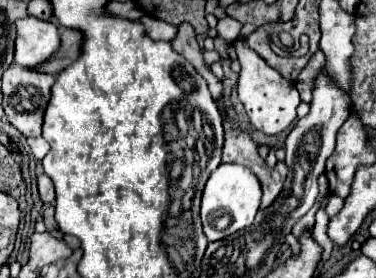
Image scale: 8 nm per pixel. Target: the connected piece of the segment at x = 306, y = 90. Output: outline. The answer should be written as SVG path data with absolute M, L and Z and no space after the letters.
M319 50L319 52L309 60L307 68L301 72L299 80L295 82L295 88L297 88L299 94L301 94L301 100L307 102L307 104L311 104L313 84L315 84L315 80L317 80L317 76L319 76L319 72L321 72L323 66L325 66L325 56L323 56L323 52Z

